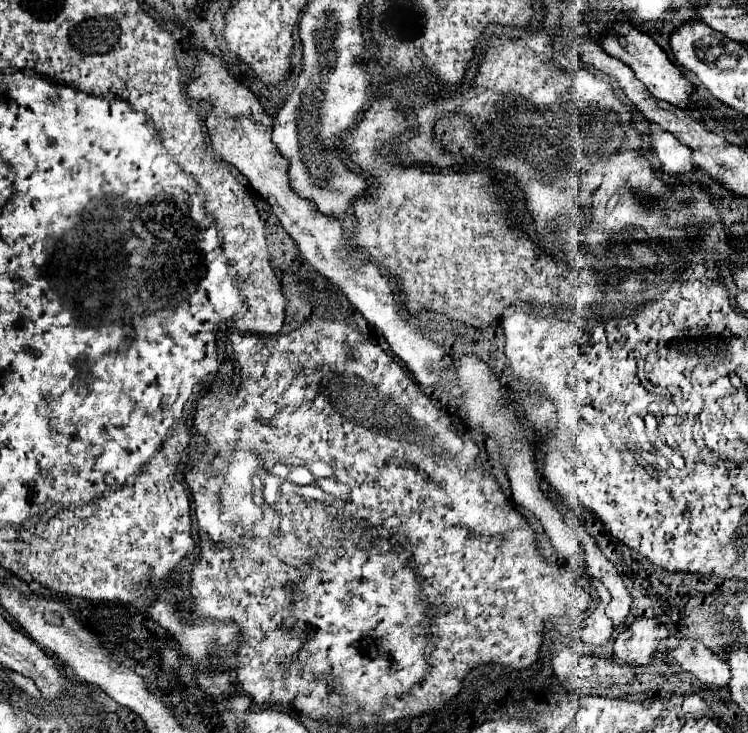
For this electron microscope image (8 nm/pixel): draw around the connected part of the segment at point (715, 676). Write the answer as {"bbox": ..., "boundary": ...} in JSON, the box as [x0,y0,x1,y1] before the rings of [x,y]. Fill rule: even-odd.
{"bbox":[668,640,730,686],"boundary":[[[682,640],[678,648],[670,648],[668,652],[670,652],[668,656],[670,662],[676,660],[684,670],[692,672],[698,680],[702,680],[708,686],[726,686],[730,682],[730,668],[726,666],[726,662],[698,640]],[[718,682],[724,682],[724,684],[718,684]]]}

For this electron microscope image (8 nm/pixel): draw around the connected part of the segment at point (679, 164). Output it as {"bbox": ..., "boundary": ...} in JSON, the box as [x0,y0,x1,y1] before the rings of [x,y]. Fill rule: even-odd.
{"bbox":[648,122,698,176],"boundary":[[[648,122],[648,130],[652,138],[652,150],[660,160],[664,174],[682,176],[698,170],[698,166],[692,160],[692,150],[688,146],[682,146],[674,134],[658,128],[658,124],[654,122]]]}

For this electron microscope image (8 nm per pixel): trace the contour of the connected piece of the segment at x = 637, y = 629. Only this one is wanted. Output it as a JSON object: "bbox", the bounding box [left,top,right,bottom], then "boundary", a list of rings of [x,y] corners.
{"bbox":[614,618,668,666],"boundary":[[[636,618],[614,638],[614,658],[634,666],[650,664],[654,658],[656,642],[666,636],[668,630],[656,618]]]}

